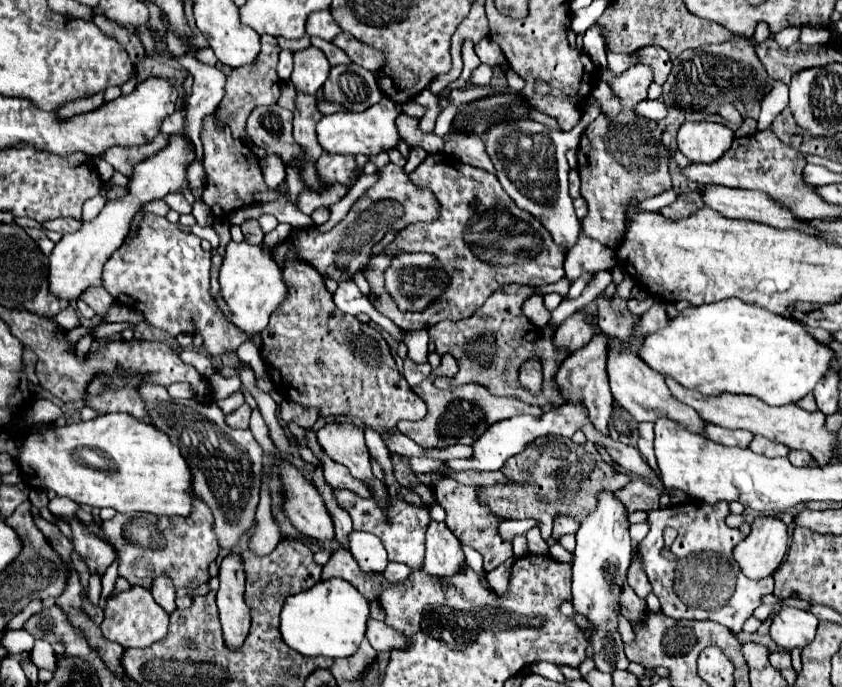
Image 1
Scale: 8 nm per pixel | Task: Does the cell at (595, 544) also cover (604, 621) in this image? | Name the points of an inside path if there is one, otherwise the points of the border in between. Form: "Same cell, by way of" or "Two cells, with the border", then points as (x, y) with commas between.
Same cell, by way of (589, 562)

